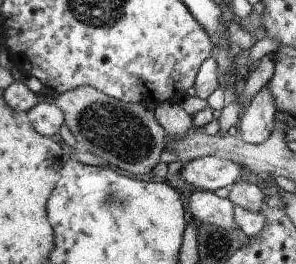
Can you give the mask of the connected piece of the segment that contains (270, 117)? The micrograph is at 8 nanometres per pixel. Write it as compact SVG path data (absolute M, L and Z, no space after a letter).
M266 83L239 114L240 140L248 144L264 142L273 131L274 113L274 102Z

